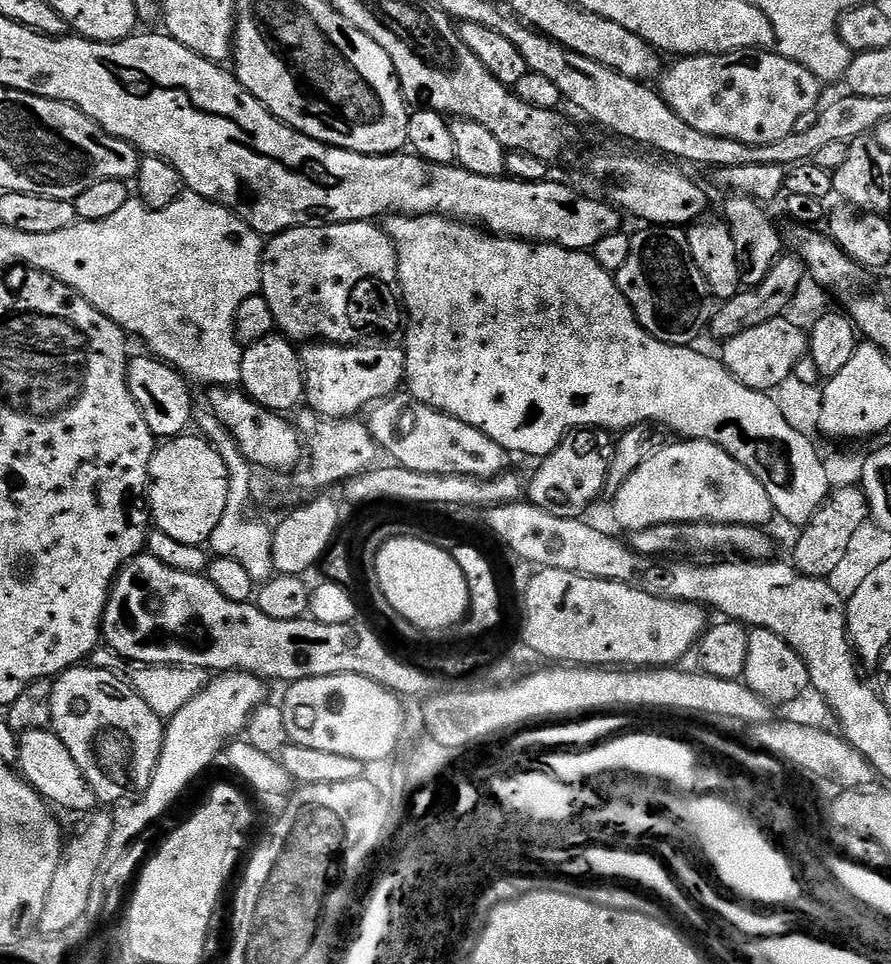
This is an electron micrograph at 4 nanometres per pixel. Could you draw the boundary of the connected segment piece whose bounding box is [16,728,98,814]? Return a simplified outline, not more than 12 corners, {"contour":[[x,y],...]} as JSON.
{"contour":[[48,728],[19,733],[19,775],[68,812],[98,801]]}

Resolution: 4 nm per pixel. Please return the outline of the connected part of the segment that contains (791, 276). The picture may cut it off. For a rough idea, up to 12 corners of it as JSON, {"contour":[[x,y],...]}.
{"contour":[[781,255],[756,288],[713,311],[723,342],[781,319],[806,284],[802,258]]}

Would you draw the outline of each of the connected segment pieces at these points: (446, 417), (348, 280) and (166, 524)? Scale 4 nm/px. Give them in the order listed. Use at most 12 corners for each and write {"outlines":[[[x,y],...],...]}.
{"outlines":[[[410,394],[367,413],[411,472],[492,480],[510,453]],[[376,222],[271,237],[279,335],[359,344],[402,328],[396,245]],[[199,434],[165,439],[148,467],[150,520],[207,545],[226,462]]]}

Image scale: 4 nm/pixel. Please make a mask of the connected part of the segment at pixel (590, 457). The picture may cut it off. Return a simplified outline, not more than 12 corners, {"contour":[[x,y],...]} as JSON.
{"contour":[[613,433],[565,436],[526,480],[527,503],[581,519],[605,495]]}

